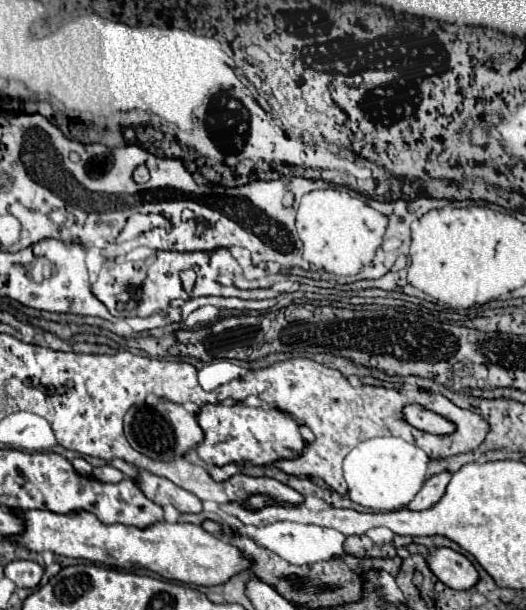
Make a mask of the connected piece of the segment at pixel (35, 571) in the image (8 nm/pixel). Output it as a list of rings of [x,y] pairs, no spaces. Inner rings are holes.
[[[12,561],[4,567],[4,575],[8,579],[12,579],[18,587],[38,587],[40,579],[42,579],[44,569],[34,563],[34,561]]]

